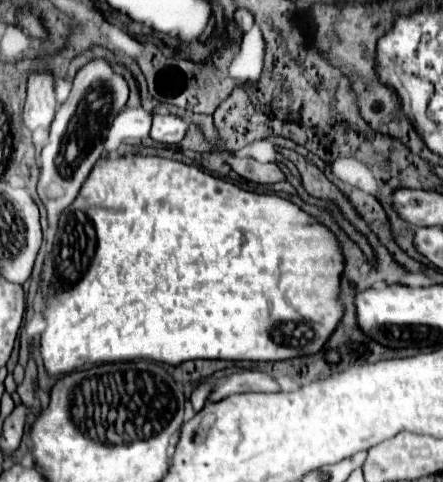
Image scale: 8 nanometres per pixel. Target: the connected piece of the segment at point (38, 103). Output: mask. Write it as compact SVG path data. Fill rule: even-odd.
M31 72L27 80L27 100L25 100L25 112L23 112L23 122L29 130L35 130L39 126L49 128L53 118L55 118L55 80L51 72Z

